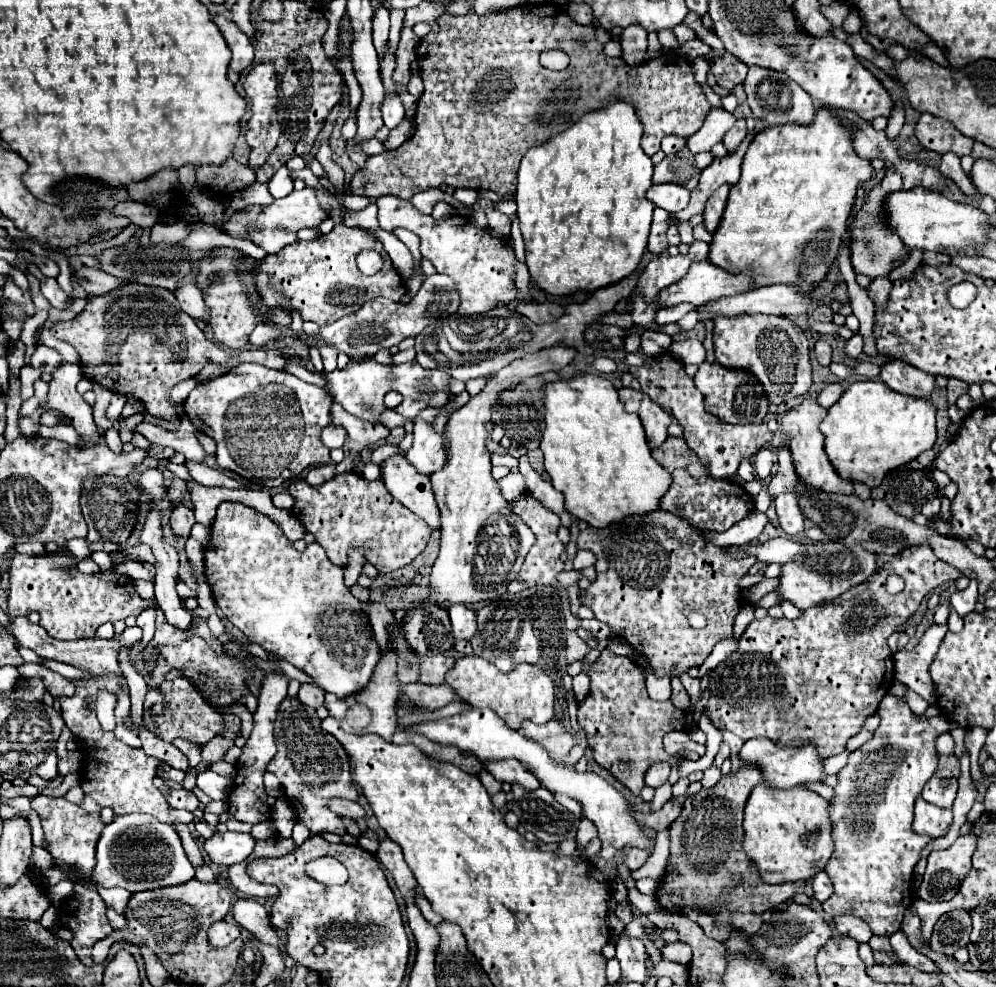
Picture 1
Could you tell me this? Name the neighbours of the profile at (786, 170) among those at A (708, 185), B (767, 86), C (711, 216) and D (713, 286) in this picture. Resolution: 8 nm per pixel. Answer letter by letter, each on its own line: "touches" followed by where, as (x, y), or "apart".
A: touches (745, 154)
B: touches (796, 123)
C: touches (723, 211)
D: touches (733, 273)

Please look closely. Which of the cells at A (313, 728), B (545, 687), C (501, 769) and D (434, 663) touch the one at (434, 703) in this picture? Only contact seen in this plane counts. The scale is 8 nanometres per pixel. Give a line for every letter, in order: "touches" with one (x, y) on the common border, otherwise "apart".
A: apart
B: touches (451, 689)
C: apart
D: touches (430, 684)

